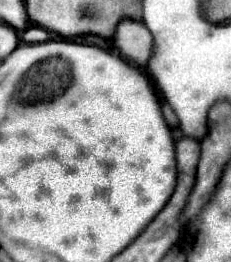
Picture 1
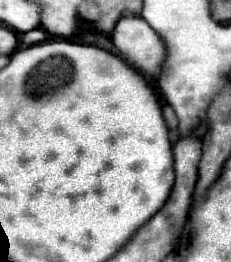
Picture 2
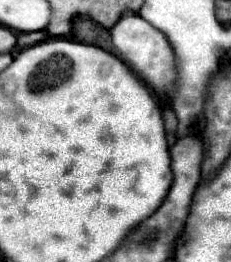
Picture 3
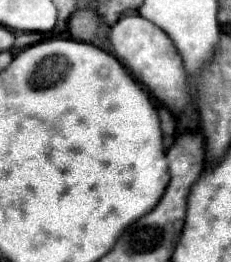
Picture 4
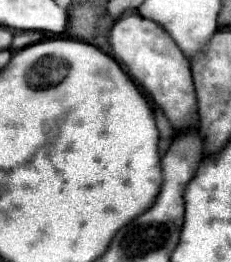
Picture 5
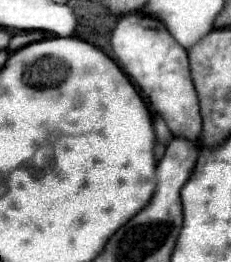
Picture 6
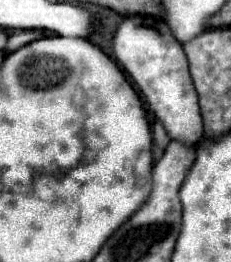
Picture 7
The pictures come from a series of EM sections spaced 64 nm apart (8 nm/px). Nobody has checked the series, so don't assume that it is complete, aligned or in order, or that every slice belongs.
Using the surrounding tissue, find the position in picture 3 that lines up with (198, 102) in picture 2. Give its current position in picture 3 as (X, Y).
(198, 102)

